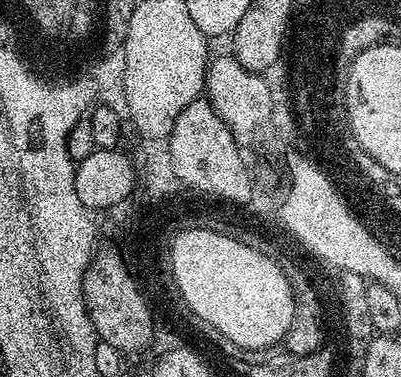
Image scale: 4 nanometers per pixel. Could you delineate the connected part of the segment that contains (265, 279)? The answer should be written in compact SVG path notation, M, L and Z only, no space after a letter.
M200 230L194 233L194 237L184 235L184 238L180 239L180 244L171 244L171 259L176 265L176 275L180 275L180 295L194 314L219 333L228 331L236 343L248 343L248 347L260 347L260 343L279 344L290 329L288 319L292 319L292 299L288 299L288 287L284 287L280 271L276 271L268 259L260 259L256 251L248 251L248 247L232 243L232 239L210 235L209 230Z

